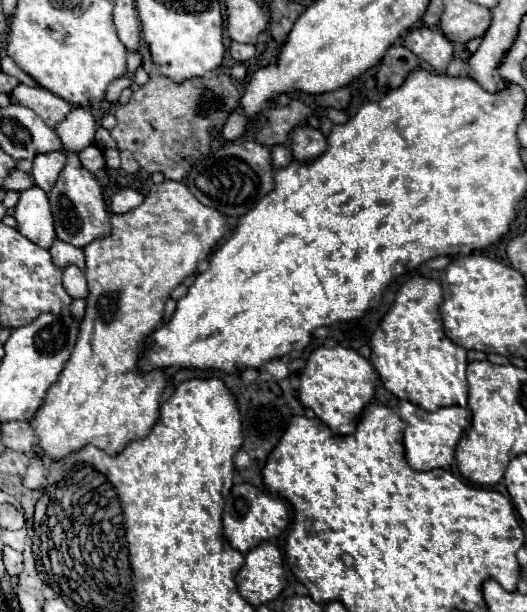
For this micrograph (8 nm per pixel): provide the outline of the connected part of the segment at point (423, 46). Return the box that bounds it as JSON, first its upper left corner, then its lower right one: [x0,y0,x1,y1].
[403,28,453,74]

